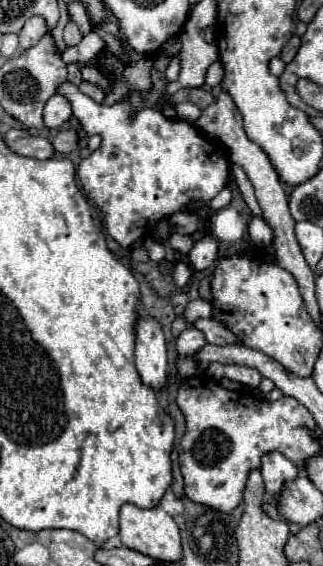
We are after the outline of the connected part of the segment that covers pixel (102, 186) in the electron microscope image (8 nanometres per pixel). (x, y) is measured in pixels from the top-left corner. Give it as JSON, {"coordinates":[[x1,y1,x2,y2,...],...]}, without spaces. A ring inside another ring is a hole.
{"coordinates":[[64,81,58,85,58,93,64,95,78,121,82,123,84,131,88,135,102,135,102,147,96,149,88,159,82,159,78,167,78,179,82,183,84,193,88,199,92,199,106,217,106,231,124,247,128,249,130,243,134,243,140,237,147,237,156,221,162,217,170,217,176,211,184,211,190,199,202,199,210,201,216,197,228,183,228,159,218,143,204,137,194,125,182,119,166,119,160,111,154,107,140,109,134,117,130,113,130,101,124,99,112,107,104,107,94,103,88,95,82,95,76,85,70,81]]}

